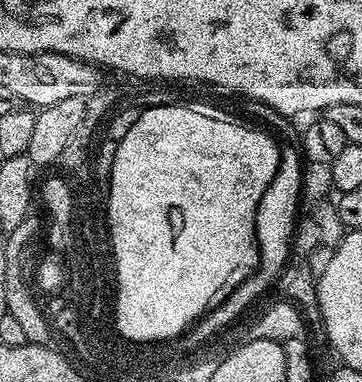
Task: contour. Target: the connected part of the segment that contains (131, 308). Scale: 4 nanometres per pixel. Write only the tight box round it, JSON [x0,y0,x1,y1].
[113,106,281,335]

